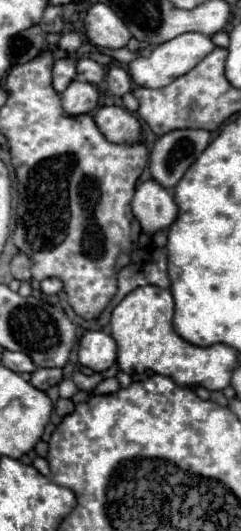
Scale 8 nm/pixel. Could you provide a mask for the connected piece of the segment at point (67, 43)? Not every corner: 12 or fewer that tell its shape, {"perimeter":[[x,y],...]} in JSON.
{"perimeter":[[76,31],[62,35],[58,41],[64,51],[78,51],[84,37]]}

